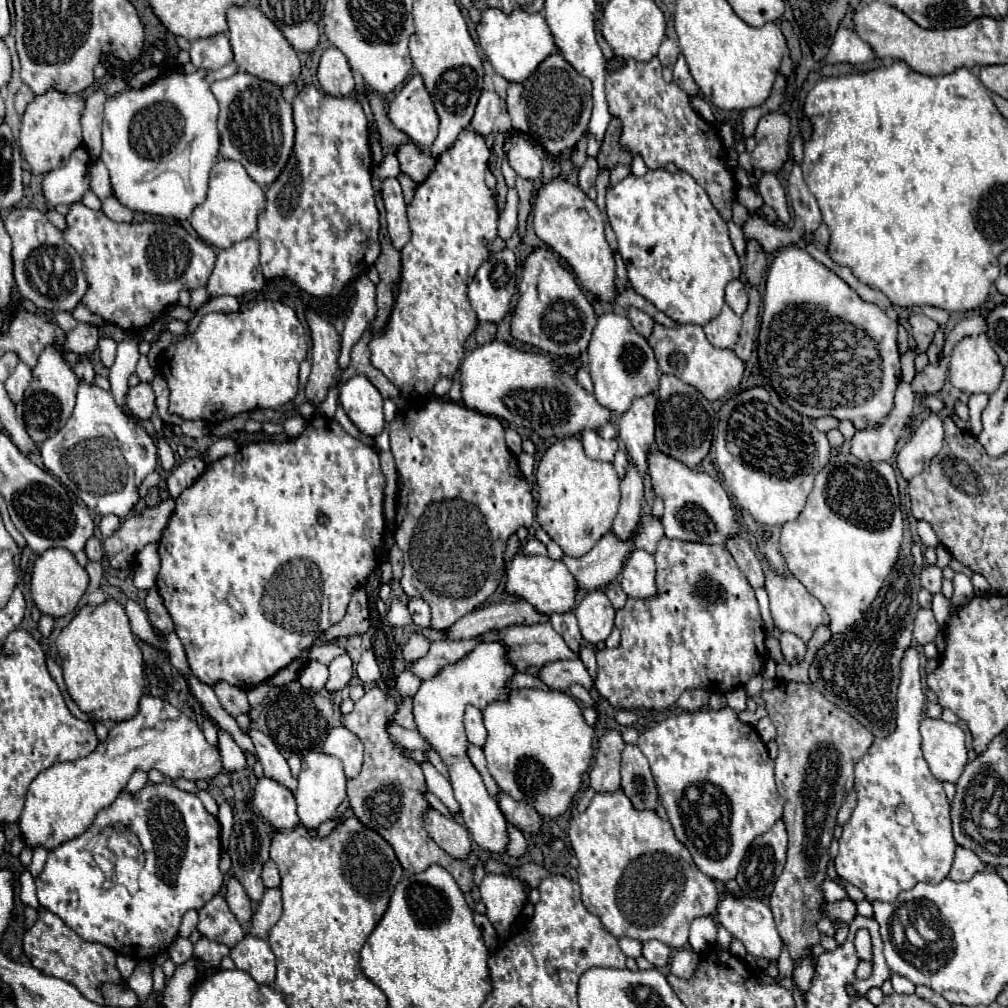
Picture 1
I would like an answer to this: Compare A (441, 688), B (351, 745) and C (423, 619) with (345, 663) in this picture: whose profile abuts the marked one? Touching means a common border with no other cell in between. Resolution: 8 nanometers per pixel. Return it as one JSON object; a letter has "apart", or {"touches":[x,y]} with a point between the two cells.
{"A":"apart","B":"apart","C":"apart"}

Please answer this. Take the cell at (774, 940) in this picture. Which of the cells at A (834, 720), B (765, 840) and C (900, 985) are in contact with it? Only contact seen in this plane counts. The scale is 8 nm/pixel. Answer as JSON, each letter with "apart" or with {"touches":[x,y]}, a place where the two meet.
{"A":{"touches":[775,924]},"B":{"touches":[755,899]},"C":"apart"}

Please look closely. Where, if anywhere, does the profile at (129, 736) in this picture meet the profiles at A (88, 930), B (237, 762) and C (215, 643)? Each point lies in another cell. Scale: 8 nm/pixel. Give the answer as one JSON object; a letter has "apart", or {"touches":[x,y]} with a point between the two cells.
{"A":{"touches":[90,823]},"B":{"touches":[221,758]},"C":"apart"}

